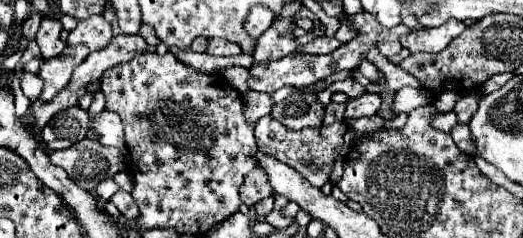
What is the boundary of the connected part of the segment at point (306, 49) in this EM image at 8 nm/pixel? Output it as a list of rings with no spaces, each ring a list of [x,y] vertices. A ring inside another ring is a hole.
[[[322,35],[322,37],[316,37],[312,43],[304,45],[304,47],[300,49],[300,53],[312,53],[312,55],[330,53],[330,51],[334,51],[338,45],[340,45],[340,41],[336,41],[334,37],[330,39],[330,37],[326,37],[326,35]]]

